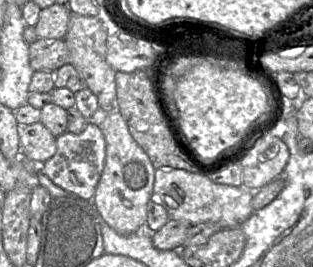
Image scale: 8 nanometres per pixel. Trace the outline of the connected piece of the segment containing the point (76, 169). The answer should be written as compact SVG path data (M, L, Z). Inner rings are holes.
M98 119L88 120L85 129L79 134L68 131L56 137L56 153L39 165L39 169L54 184L82 199L91 200L102 174L106 156L105 138Z

